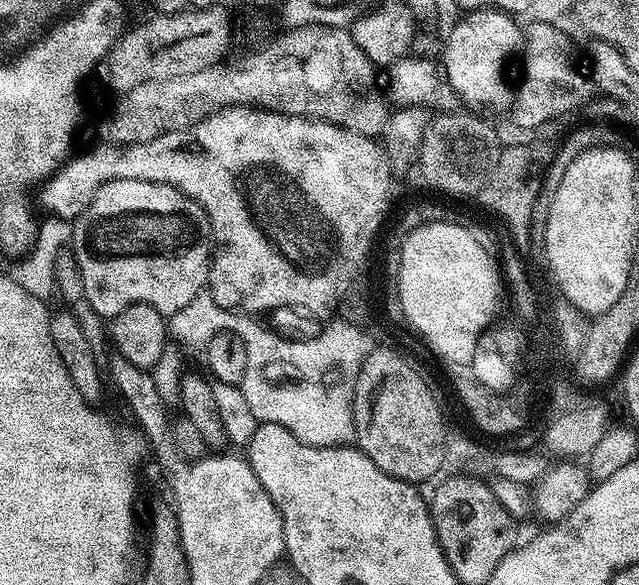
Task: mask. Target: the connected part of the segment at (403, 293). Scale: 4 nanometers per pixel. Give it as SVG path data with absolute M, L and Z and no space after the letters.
M427 221L425 225L416 227L402 241L398 272L398 306L401 312L403 310L406 313L407 320L414 325L415 332L446 362L471 363L478 338L491 329L497 290L504 284L500 277L499 263L495 259L494 262L490 259L489 252L478 243L477 236L454 222Z

